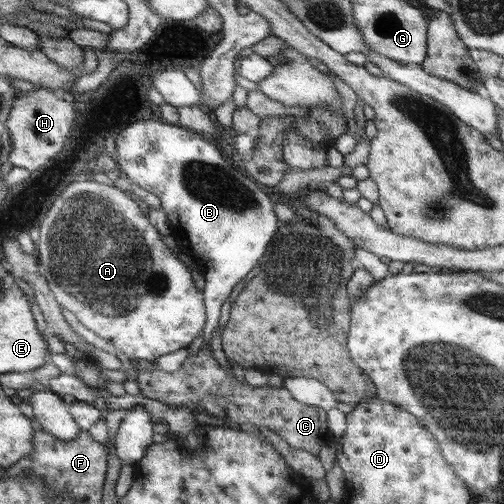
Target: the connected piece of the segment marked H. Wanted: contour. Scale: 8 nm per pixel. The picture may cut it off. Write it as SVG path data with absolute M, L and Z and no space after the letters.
M39 87L32 92L18 94L12 102L7 122L8 135L12 135L13 140L9 162L13 167L26 168L32 172L42 169L64 149L76 116L76 106L47 88Z

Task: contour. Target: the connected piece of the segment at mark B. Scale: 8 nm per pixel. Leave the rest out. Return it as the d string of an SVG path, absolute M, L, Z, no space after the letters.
M140 120L124 130L115 138L118 165L133 183L156 195L161 201L161 209L167 214L172 228L171 238L197 261L205 278L204 298L207 301L207 326L201 346L210 349L212 332L218 326L220 307L230 296L234 286L244 279L264 256L266 246L275 238L278 217L270 196L266 196L256 182L246 178L240 170L226 162L222 152L210 144L200 134L156 120Z

